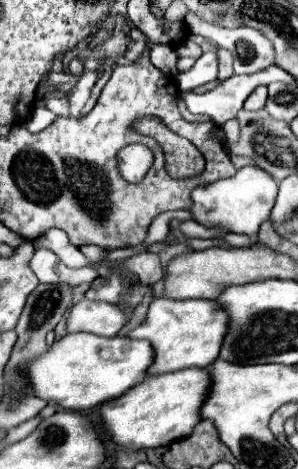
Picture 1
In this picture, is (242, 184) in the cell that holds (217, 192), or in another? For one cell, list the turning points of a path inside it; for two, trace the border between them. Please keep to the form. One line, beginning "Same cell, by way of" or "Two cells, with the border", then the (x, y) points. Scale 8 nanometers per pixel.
Same cell, by way of (230, 192)

